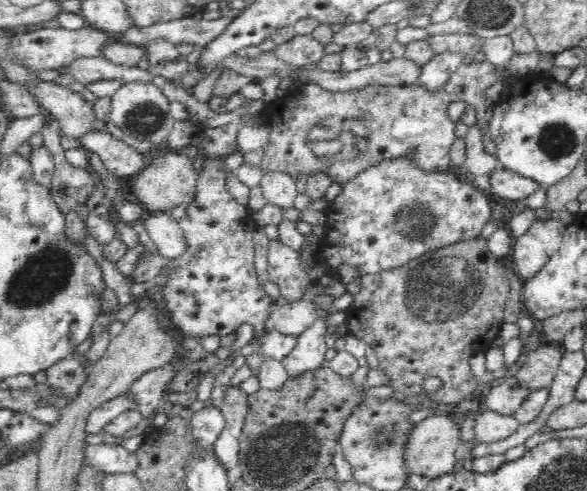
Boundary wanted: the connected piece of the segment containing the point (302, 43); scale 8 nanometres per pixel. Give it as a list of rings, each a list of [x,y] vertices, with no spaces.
[[[295,34],[289,41],[276,45],[272,54],[277,59],[293,66],[295,69],[307,63],[319,63],[324,56],[324,45],[312,34]]]

